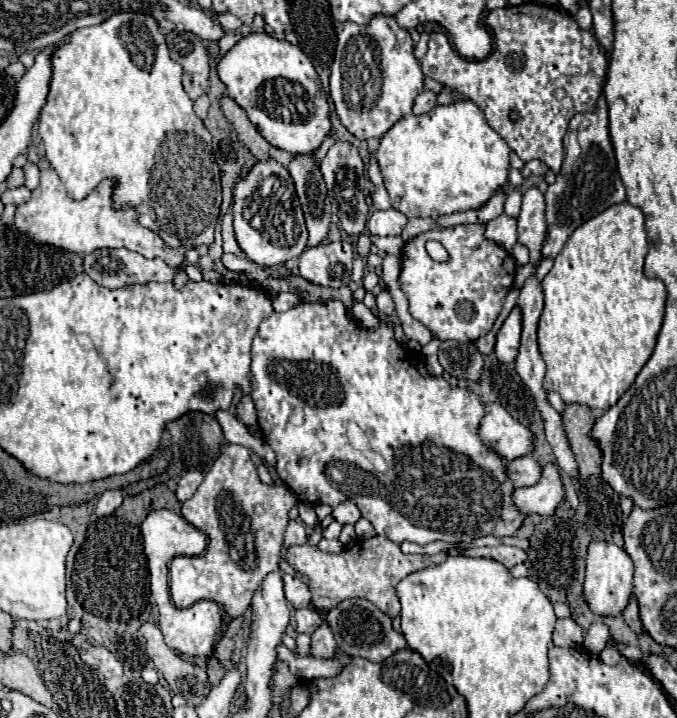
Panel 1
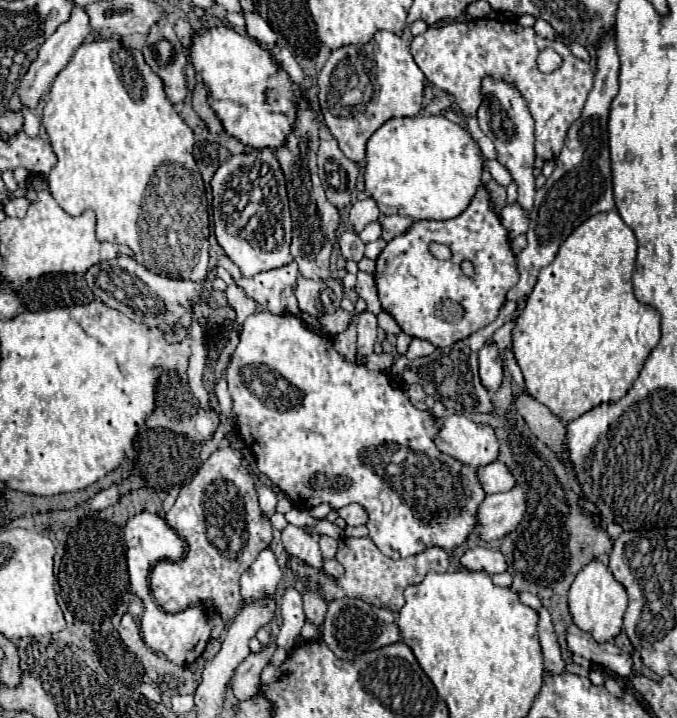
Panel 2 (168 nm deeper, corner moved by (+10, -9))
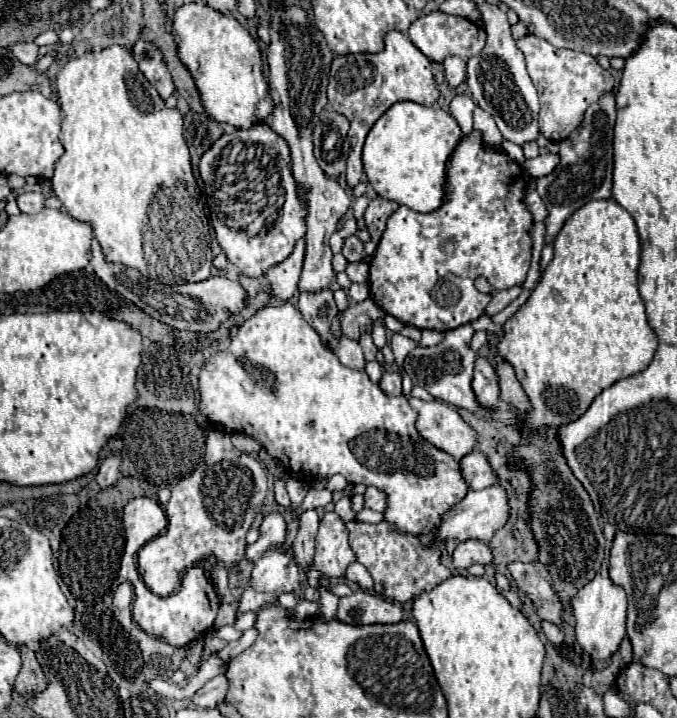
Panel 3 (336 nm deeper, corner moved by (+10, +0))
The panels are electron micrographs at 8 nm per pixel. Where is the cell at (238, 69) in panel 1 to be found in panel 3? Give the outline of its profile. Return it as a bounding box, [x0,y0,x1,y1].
[172,3,274,129]

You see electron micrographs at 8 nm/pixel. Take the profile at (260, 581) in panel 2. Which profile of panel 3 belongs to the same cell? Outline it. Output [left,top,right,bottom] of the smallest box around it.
[246,511,286,561]

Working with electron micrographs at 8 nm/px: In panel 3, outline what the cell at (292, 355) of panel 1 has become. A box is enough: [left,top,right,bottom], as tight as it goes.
[198,303,468,535]

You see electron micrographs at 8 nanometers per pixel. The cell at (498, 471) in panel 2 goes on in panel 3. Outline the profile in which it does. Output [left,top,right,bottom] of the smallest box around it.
[460,451,496,489]

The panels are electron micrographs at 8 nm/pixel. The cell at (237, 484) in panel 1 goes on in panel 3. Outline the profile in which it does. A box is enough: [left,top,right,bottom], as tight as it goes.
[136,431,266,597]

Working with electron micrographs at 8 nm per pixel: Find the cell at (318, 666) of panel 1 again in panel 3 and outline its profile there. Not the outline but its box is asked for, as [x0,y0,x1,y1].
[234,613,256,633]

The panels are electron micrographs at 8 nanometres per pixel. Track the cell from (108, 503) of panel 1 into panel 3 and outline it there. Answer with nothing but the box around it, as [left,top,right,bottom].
[96,453,120,489]

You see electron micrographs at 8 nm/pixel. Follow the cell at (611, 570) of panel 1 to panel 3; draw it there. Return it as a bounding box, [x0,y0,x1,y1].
[572,575,626,661]

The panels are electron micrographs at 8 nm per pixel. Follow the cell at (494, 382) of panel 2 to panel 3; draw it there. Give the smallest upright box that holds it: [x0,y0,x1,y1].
[472,357,500,409]

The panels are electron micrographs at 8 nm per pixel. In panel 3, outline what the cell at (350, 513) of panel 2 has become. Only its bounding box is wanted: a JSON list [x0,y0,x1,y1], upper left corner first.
[364,487,386,511]

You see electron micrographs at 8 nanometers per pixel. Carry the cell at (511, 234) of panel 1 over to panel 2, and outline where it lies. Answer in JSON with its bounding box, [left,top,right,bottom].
[500,204,528,238]

